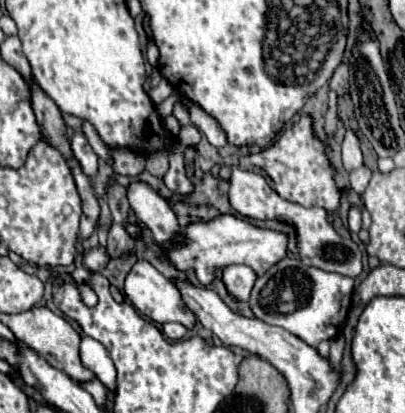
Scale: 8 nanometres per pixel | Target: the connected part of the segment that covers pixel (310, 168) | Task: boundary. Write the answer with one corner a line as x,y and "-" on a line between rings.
301,116
299,122
295,122
291,128
287,128
275,144
269,148
239,158
241,170
265,170
271,178
271,188
289,202
297,202
303,206
319,206
325,210
337,210
339,206
339,188
333,182
333,170
329,164
329,158
325,154
325,146
311,136
311,118

